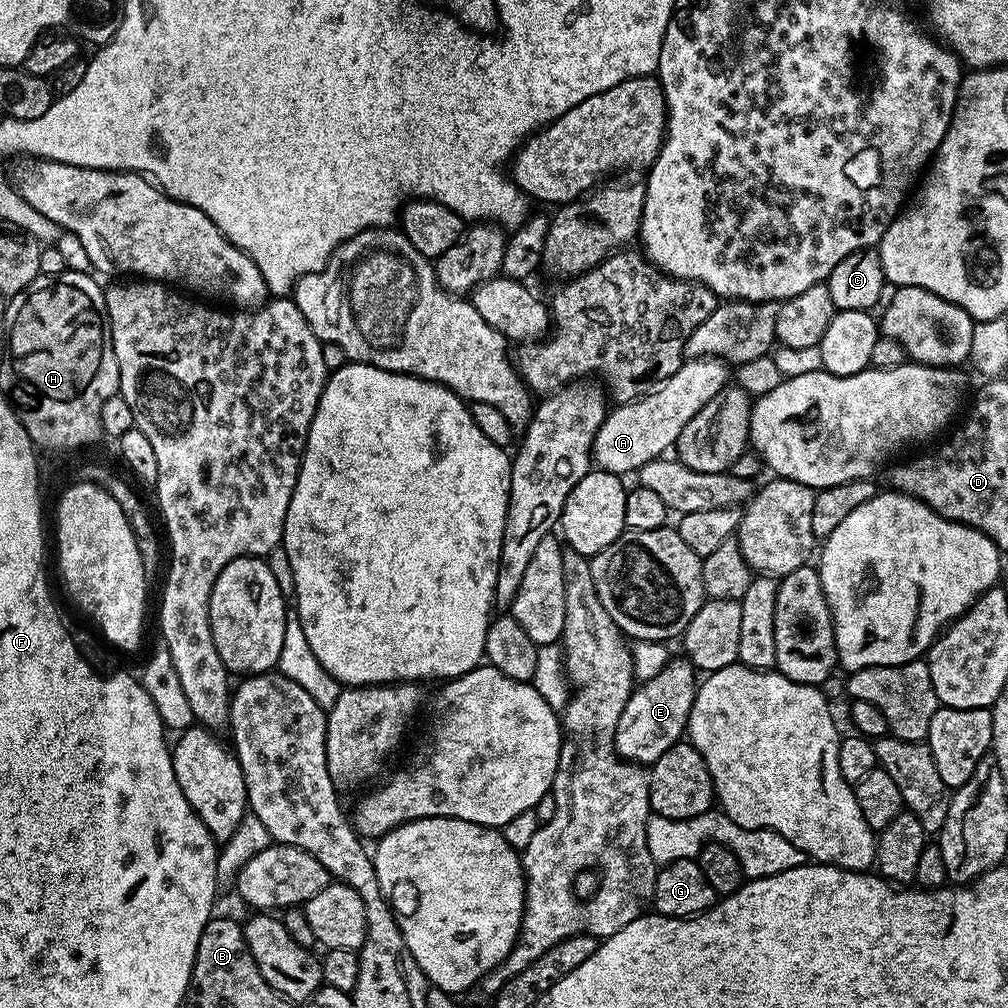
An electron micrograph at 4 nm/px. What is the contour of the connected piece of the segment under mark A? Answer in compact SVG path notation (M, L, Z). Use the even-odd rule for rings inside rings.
M697 356L685 361L677 372L669 371L649 396L629 399L609 411L592 443L592 459L597 469L617 474L639 473L646 462L661 459L667 453L664 451L675 445L682 430L686 430L686 422L723 388L729 387L729 365L717 356Z

